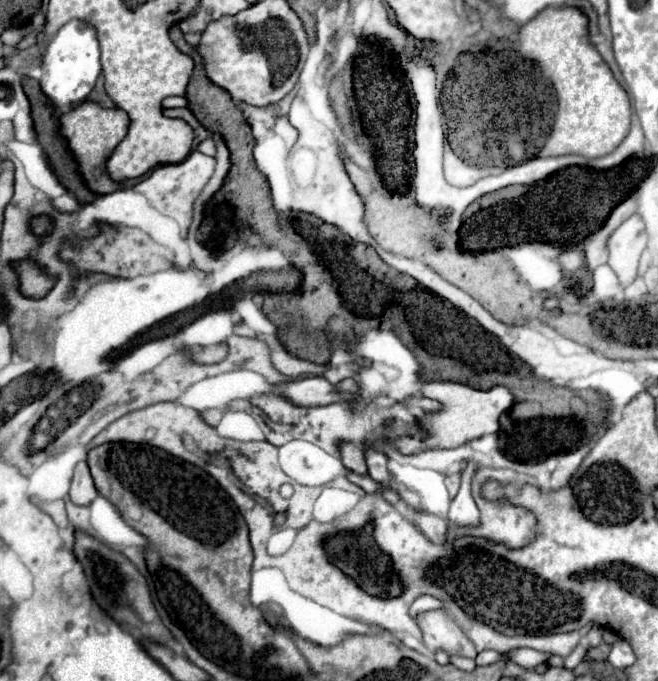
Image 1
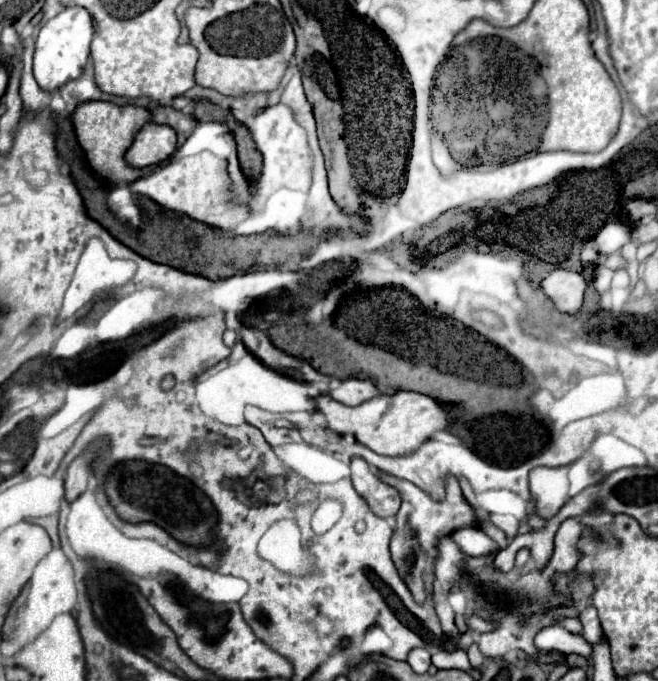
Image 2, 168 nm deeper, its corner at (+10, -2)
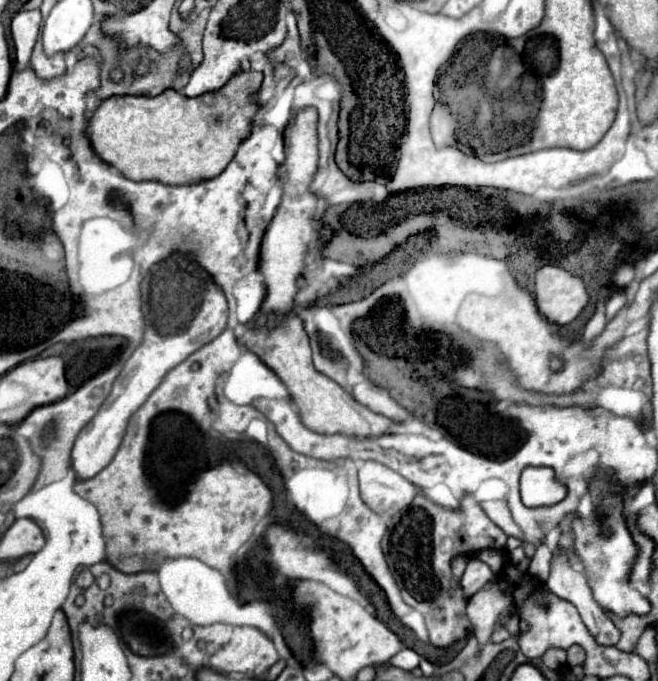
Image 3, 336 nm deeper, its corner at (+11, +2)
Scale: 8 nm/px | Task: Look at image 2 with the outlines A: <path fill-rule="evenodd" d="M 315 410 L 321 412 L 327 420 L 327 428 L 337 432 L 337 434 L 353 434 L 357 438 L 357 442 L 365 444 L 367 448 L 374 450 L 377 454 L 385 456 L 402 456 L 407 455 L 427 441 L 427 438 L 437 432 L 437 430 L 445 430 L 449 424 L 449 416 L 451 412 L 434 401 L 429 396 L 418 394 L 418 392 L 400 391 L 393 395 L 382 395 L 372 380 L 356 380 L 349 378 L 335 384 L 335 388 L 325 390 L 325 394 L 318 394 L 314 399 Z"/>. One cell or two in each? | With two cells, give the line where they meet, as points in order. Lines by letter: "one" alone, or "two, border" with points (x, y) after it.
A: two, border (325, 394), (329, 394), (342, 403), (351, 406), (359, 405), (376, 395), (381, 395)

